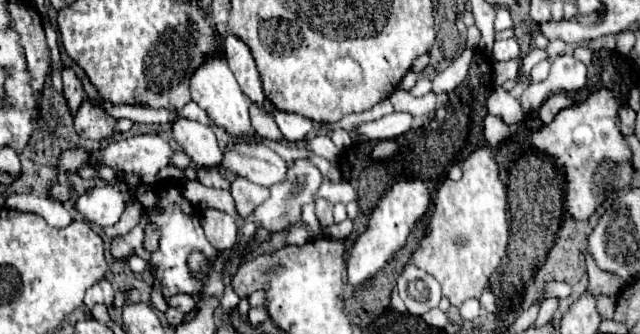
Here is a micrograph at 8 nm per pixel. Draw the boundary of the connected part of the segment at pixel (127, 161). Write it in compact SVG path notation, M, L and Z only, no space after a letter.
M140 134L140 136L110 142L108 146L98 148L98 150L84 150L84 148L78 148L78 146L68 148L68 150L60 152L56 168L64 176L70 176L70 174L76 174L78 170L82 170L86 166L92 166L92 168L108 166L108 168L118 168L118 170L124 170L124 172L134 172L134 174L138 174L142 178L142 182L146 186L150 186L150 184L156 182L158 170L170 164L170 156L172 156L172 148L164 138L160 138L156 134Z

